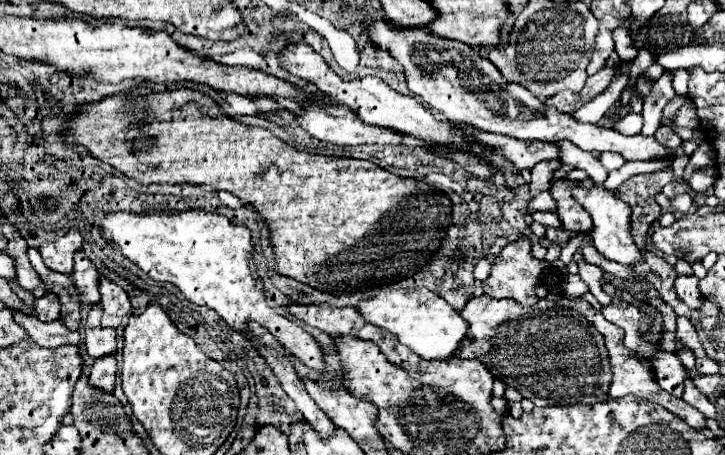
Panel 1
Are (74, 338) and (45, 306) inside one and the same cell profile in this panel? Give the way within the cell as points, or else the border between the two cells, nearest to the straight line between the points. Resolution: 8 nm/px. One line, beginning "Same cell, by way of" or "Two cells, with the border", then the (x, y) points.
Two cells, with the border (33, 314), (35, 314), (35, 316), (40, 321), (43, 321), (45, 324), (61, 319)

